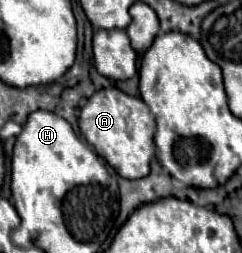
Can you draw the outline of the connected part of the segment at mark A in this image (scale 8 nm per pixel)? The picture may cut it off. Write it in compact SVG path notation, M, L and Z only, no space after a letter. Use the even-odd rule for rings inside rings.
M117 87L95 91L81 109L79 129L97 155L101 155L121 177L141 179L149 175L149 165L155 155L155 121L141 97L131 97Z

